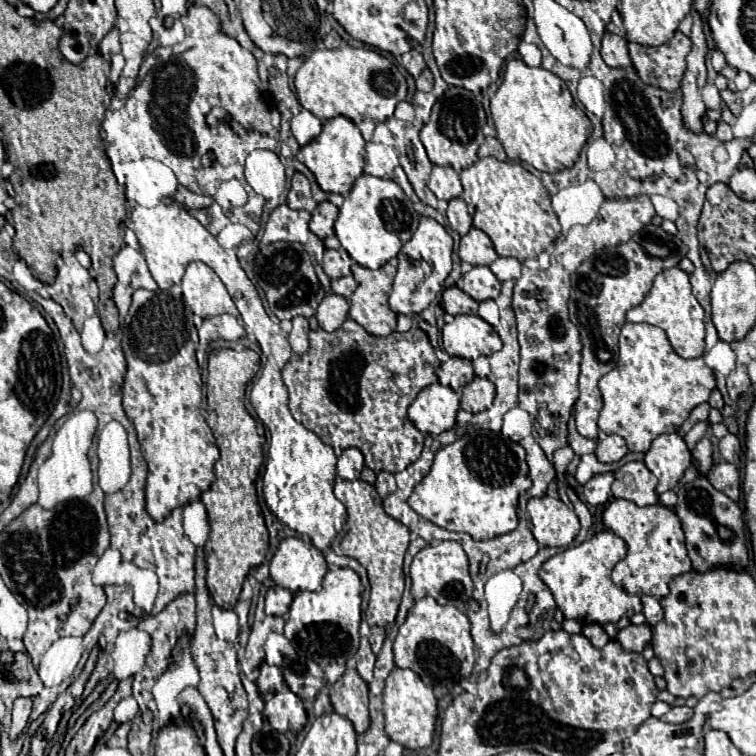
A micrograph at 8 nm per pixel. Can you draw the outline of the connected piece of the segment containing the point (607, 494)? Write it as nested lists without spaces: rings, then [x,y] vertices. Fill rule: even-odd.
[[[602,473],[592,477],[586,485],[584,485],[584,497],[586,503],[590,505],[604,505],[612,499],[612,481],[614,481],[614,473]]]

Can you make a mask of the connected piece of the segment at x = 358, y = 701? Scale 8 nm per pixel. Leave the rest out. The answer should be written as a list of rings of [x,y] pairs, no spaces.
[[[352,667],[342,675],[342,679],[330,685],[330,701],[338,715],[352,721],[358,735],[368,729],[368,685]]]

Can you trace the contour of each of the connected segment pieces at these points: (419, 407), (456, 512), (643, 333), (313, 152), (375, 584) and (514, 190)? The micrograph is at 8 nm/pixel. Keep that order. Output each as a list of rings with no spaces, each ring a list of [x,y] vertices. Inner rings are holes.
[[[440,383],[424,387],[408,407],[408,417],[422,433],[444,433],[456,425],[460,395]]]
[[[474,429],[436,453],[430,473],[414,487],[408,505],[442,529],[464,531],[474,541],[486,541],[516,529],[518,495],[530,485],[524,449],[500,433]]]
[[[626,323],[620,331],[618,365],[600,379],[604,407],[598,427],[606,435],[620,435],[630,451],[646,453],[654,437],[676,433],[694,407],[708,401],[716,389],[714,371],[702,357],[682,359],[674,353],[664,329],[646,323]]]
[[[340,115],[328,119],[322,127],[322,133],[316,139],[312,139],[306,147],[302,147],[296,157],[314,173],[322,191],[348,195],[354,181],[364,173],[364,145],[366,141],[362,139],[358,127],[350,119]]]
[[[338,477],[334,485],[334,495],[338,501],[346,505],[348,521],[332,541],[332,549],[336,555],[354,557],[366,567],[368,579],[370,579],[370,603],[366,609],[366,621],[370,627],[376,625],[386,629],[396,619],[400,597],[404,591],[402,563],[408,549],[410,529],[386,515],[386,511],[382,509],[382,499],[370,483],[364,483],[360,479],[344,481]]]
[[[496,157],[478,159],[470,169],[460,171],[462,199],[474,205],[474,227],[484,231],[500,257],[514,257],[520,263],[538,257],[554,245],[560,235],[560,221],[550,205],[550,195],[542,181],[520,163],[498,161]]]

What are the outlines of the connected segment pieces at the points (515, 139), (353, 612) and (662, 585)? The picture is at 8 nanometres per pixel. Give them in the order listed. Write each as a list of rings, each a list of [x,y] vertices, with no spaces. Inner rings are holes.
[[[508,59],[502,85],[498,87],[496,95],[490,99],[490,113],[494,119],[498,141],[504,145],[506,155],[514,161],[524,161],[524,163],[536,167],[538,171],[546,171],[546,173],[556,173],[556,171],[572,167],[592,131],[590,119],[574,103],[566,83],[558,75],[554,75],[542,67],[528,67],[526,63],[522,63],[518,59]]]
[[[348,567],[330,569],[324,577],[320,591],[298,591],[288,611],[288,621],[284,627],[286,639],[296,647],[298,653],[312,657],[318,665],[326,661],[348,663],[358,649],[358,625],[360,625],[360,595],[362,581],[356,571]]]
[[[614,499],[606,507],[602,521],[610,531],[622,537],[628,547],[626,557],[612,571],[612,581],[616,587],[632,595],[652,595],[656,599],[662,599],[668,595],[668,585],[672,579],[692,571],[684,545],[684,531],[672,509],[660,503],[638,507],[632,501]]]

